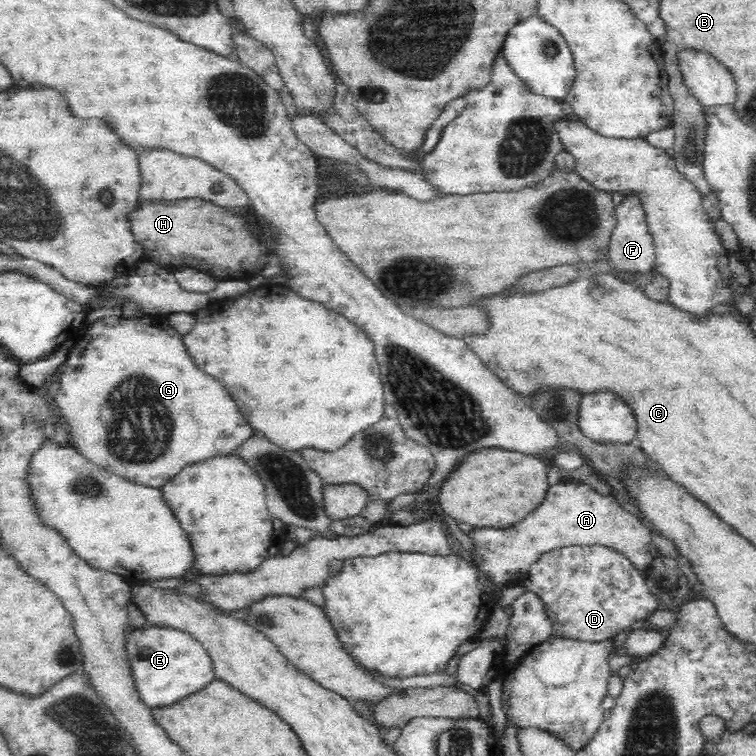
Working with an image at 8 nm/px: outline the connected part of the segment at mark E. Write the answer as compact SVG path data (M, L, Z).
M170 627L129 630L125 646L133 682L141 701L152 708L168 707L202 690L215 679L208 651L191 634Z

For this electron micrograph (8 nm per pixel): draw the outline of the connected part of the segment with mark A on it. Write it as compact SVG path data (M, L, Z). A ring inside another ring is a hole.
M582 483L555 484L540 506L522 522L506 527L476 528L472 538L476 546L474 564L499 589L508 582L520 583L544 553L564 546L609 546L625 554L641 572L659 555L650 539L650 530L634 514L626 511L612 494L602 495Z

